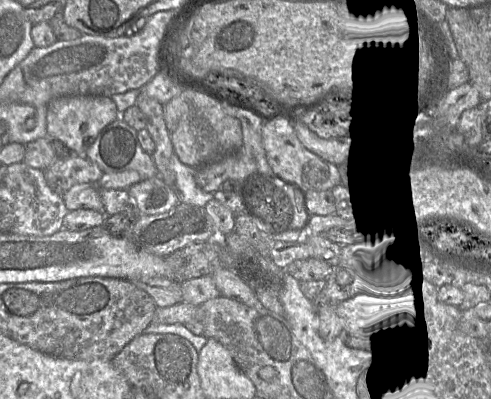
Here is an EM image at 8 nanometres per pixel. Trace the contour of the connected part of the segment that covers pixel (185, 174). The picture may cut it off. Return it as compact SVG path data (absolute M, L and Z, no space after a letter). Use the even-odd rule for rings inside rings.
M175 152L171 156L171 168L176 175L175 193L180 202L204 208L214 199L214 193L205 192L197 185L196 170L182 163Z

